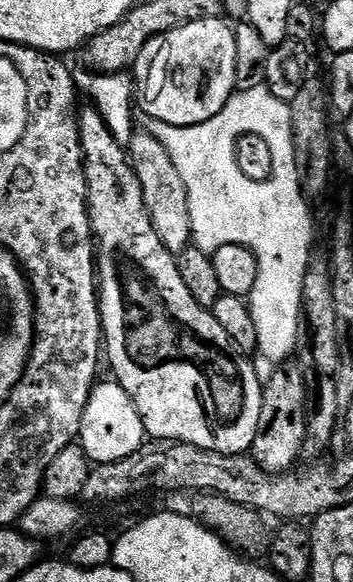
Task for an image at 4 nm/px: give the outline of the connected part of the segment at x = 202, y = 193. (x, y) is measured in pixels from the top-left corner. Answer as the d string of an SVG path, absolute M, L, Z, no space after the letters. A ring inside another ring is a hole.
M265 86L258 90L233 91L218 115L196 124L193 128L175 128L154 119L149 119L147 123L146 130L166 148L174 166L178 166L178 174L182 174L187 202L190 205L193 245L209 254L221 249L222 246L242 245L258 258L258 282L254 282L254 290L250 297L254 330L258 330L256 347L259 352L253 359L253 364L260 384L266 385L272 378L276 366L283 365L289 359L287 356L297 351L298 329L302 319L302 286L308 273L308 265L314 260L312 235L315 234L316 228L312 225L312 212L307 204L309 201L297 176L293 118L289 101L274 98L274 94L270 94L270 90ZM245 135L264 138L272 150L278 171L269 181L251 181L240 170L237 162L237 144Z

